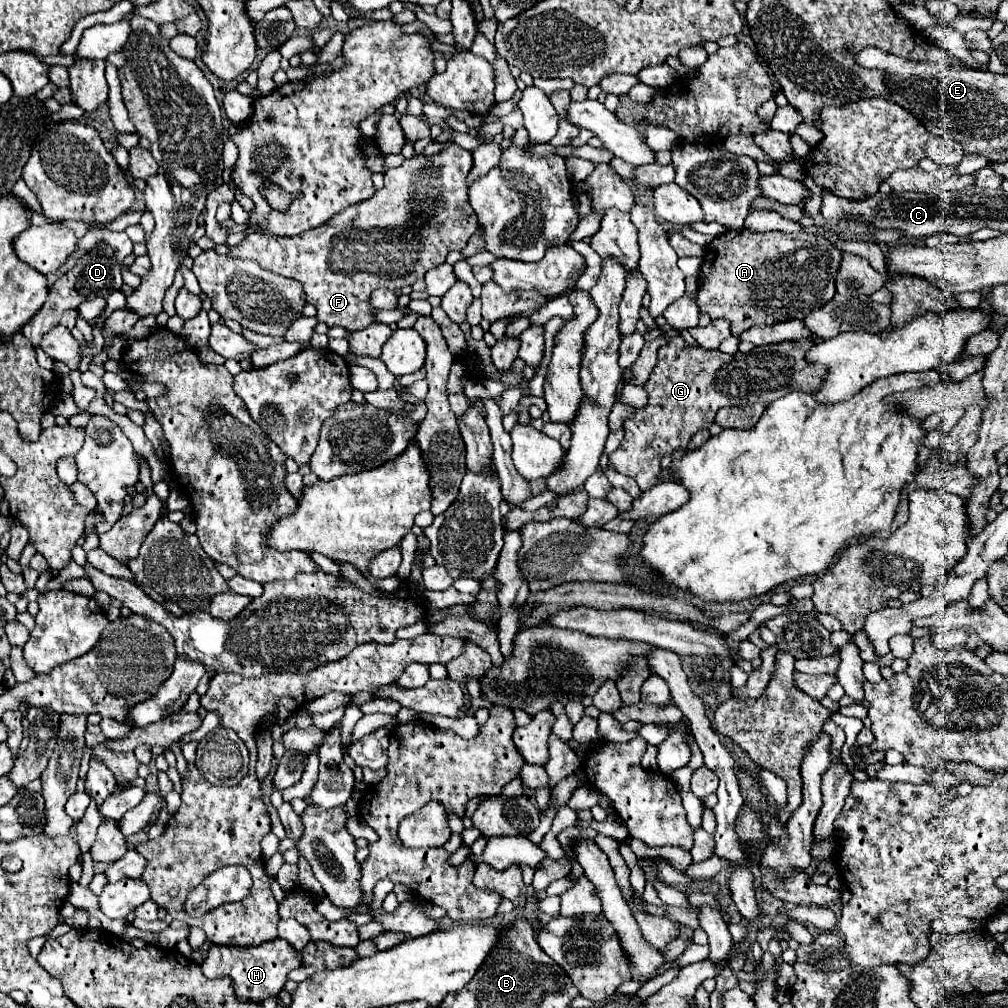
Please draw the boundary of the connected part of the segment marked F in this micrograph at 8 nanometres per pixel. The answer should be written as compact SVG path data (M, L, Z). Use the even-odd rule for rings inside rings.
M447 142L441 152L431 158L415 156L405 160L399 168L385 172L385 188L375 192L373 198L349 206L331 218L325 226L307 230L299 236L273 236L273 234L247 234L243 242L231 246L229 254L243 260L255 260L275 274L295 278L303 284L307 302L317 308L317 320L331 326L343 326L349 332L363 330L365 326L377 322L371 304L371 292L377 288L403 288L415 284L415 280L425 278L425 272L433 266L445 262L445 256L451 250L463 250L477 230L477 218L469 210L467 202L467 176L473 168L473 156L469 150L463 150L455 142ZM435 180L435 184L425 184Z

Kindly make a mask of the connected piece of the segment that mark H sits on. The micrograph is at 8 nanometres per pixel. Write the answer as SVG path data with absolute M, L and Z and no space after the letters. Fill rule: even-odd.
M277 938L273 942L265 942L261 946L253 946L249 950L237 950L235 946L211 946L207 958L201 964L201 970L207 978L231 978L239 988L235 990L239 1002L243 1000L265 1000L277 996L285 982L287 974L301 966L301 954L285 940Z

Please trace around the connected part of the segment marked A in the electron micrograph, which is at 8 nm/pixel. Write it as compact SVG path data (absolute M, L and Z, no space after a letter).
M727 230L705 246L697 306L711 320L729 320L733 336L753 326L803 320L835 296L839 264L841 252L819 236L807 236L805 232L759 234L751 230Z

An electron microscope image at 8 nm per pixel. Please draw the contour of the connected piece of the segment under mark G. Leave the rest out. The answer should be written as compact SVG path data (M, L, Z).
M671 336L669 342L659 348L659 362L645 384L649 400L623 422L625 438L621 446L609 454L609 464L617 472L633 478L641 492L649 490L657 484L659 464L667 448L687 448L697 430L705 430L713 424L719 408L753 402L771 404L787 392L815 390L817 382L821 382L821 370L813 370L805 362L805 350L811 346L815 346L815 340L781 342L753 348L749 354L737 352L729 356L719 350L691 348L681 336Z

